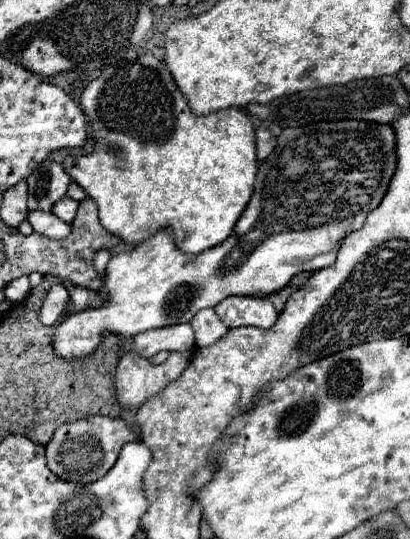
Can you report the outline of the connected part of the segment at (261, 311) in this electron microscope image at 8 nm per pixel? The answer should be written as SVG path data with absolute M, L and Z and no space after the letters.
M229 297L223 299L215 313L227 327L259 327L269 329L277 321L277 311L269 299L259 297Z

